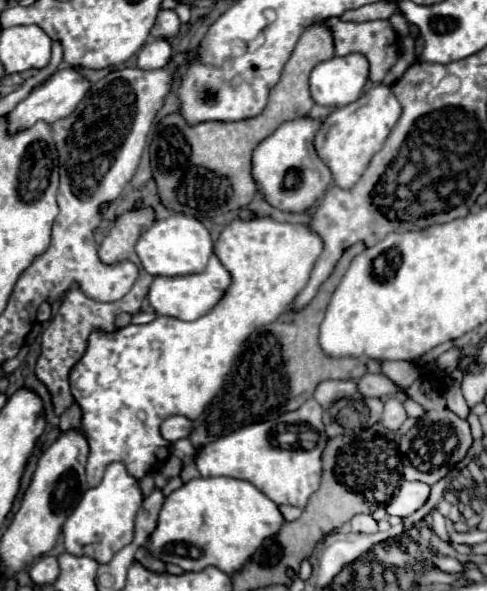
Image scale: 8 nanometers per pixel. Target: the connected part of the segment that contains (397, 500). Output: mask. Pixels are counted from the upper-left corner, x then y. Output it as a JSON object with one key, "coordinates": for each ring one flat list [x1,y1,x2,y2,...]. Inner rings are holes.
{"coordinates":[[403,482,397,496,387,504,387,512,405,518,419,510,429,498,429,486,425,482]]}

